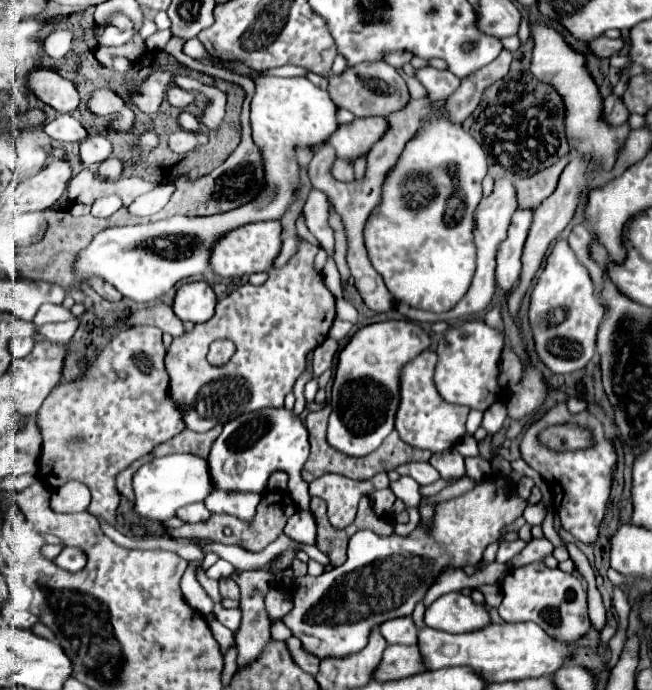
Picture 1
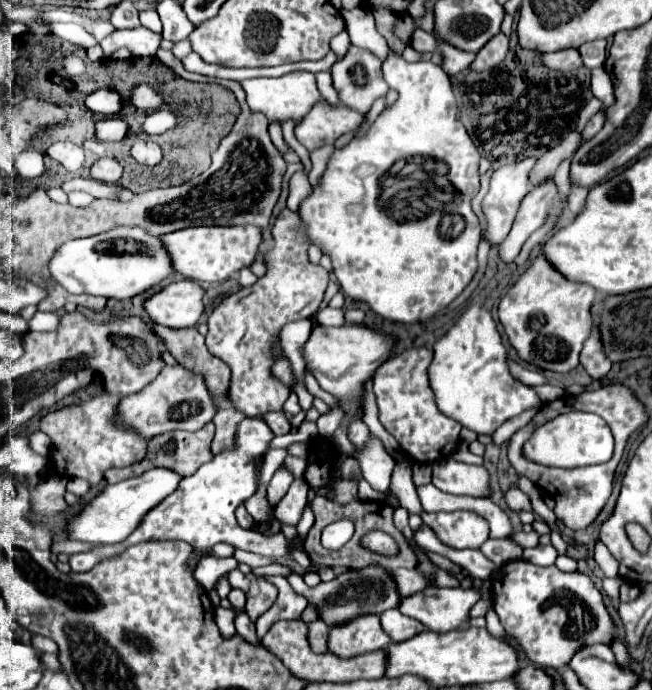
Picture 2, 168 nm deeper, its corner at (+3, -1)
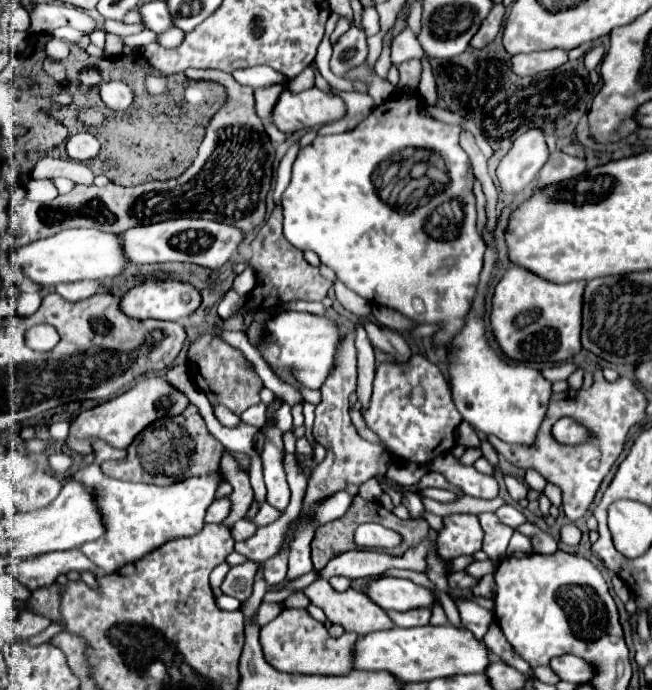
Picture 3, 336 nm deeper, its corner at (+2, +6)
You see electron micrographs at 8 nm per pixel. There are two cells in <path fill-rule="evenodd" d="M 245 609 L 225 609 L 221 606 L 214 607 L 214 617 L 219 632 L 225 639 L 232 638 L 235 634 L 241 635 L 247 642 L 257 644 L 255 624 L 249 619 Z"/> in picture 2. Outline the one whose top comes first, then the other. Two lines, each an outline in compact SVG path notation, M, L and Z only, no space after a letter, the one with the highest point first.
M221 606L214 607L214 617L216 625L219 628L219 632L225 639L232 638L235 634L237 634L237 630L234 627L234 618L239 611L245 611L245 609L225 609Z
M239 611L234 618L234 627L237 634L241 635L247 642L257 644L260 640L257 637L255 624L249 619L246 613Z

